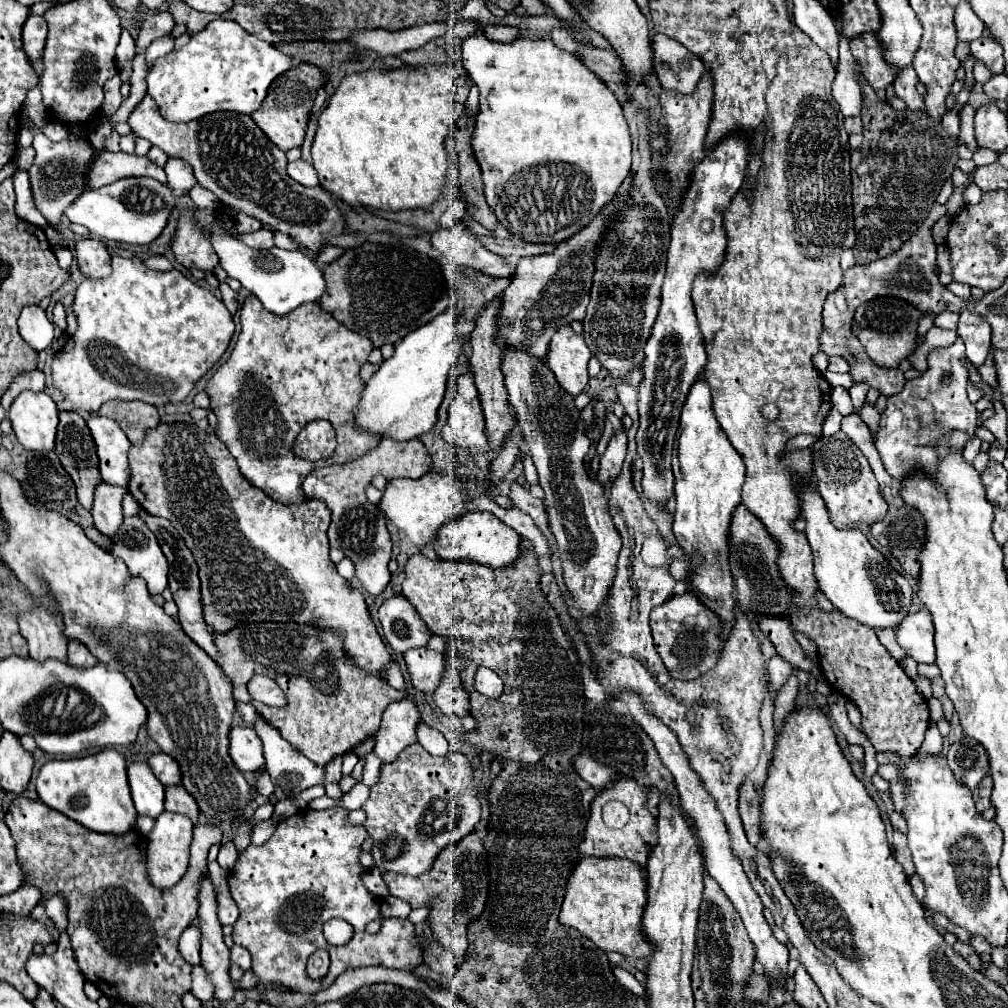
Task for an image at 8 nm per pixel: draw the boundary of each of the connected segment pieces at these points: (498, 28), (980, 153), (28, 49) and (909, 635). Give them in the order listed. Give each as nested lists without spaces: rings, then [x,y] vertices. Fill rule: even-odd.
[[[487,25],[483,35],[489,37],[489,41],[507,43],[507,41],[513,41],[519,35],[519,29],[517,27],[509,27],[509,25]]]
[[[979,147],[979,149],[973,153],[973,161],[975,161],[975,165],[987,165],[989,161],[997,161],[997,153]]]
[[[31,15],[23,27],[23,45],[27,59],[41,59],[47,37],[47,23],[39,15]]]
[[[927,609],[909,613],[901,627],[895,629],[897,643],[909,657],[917,663],[935,663],[935,645],[933,645],[933,621]]]

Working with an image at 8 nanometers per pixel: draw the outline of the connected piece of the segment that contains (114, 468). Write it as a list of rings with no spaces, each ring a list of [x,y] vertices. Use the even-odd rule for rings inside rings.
[[[101,415],[89,417],[87,427],[97,445],[101,479],[107,483],[113,483],[113,485],[127,487],[127,483],[129,483],[127,451],[131,447],[127,435],[123,433],[123,429],[117,427],[117,423],[113,419],[101,417]]]

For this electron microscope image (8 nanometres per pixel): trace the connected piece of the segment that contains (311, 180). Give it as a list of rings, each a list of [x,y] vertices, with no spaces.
[[[303,159],[299,161],[293,161],[293,163],[287,163],[287,173],[293,181],[305,185],[305,187],[317,187],[319,185],[319,179],[317,179],[317,173],[313,169],[313,165],[305,163]]]

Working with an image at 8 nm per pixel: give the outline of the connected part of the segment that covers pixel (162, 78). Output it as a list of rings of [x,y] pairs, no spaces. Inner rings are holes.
[[[215,19],[201,33],[193,35],[191,41],[183,49],[171,51],[165,57],[155,61],[151,73],[147,75],[147,93],[153,95],[153,99],[159,107],[159,113],[171,123],[193,121],[201,115],[215,113],[215,111],[235,111],[235,113],[251,115],[265,99],[267,87],[271,85],[271,81],[277,75],[281,75],[285,69],[289,69],[291,65],[293,65],[291,57],[287,57],[285,53],[275,49],[271,43],[265,43],[265,41],[249,35],[235,21]]]

